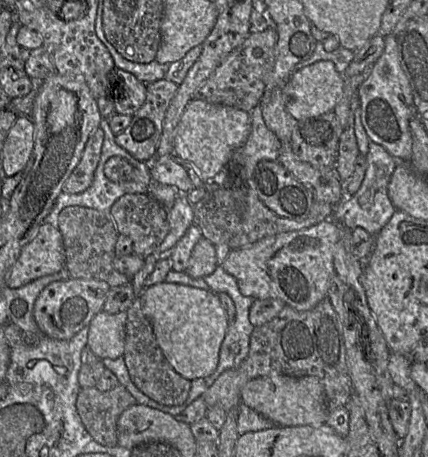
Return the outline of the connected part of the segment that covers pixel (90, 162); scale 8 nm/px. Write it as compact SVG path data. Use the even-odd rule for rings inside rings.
M101 128L90 135L79 164L63 185L63 193L80 194L91 186L101 158L103 140L104 132Z

